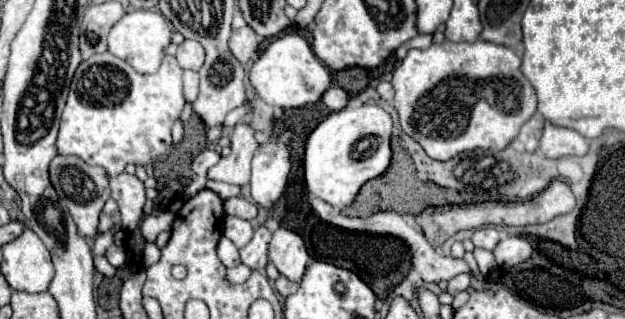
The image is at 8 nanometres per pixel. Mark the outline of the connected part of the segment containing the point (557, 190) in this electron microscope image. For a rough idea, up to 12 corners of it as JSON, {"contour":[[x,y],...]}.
{"contour":[[565,181],[515,203],[427,207],[415,219],[439,247],[461,229],[541,225],[575,209]]}

